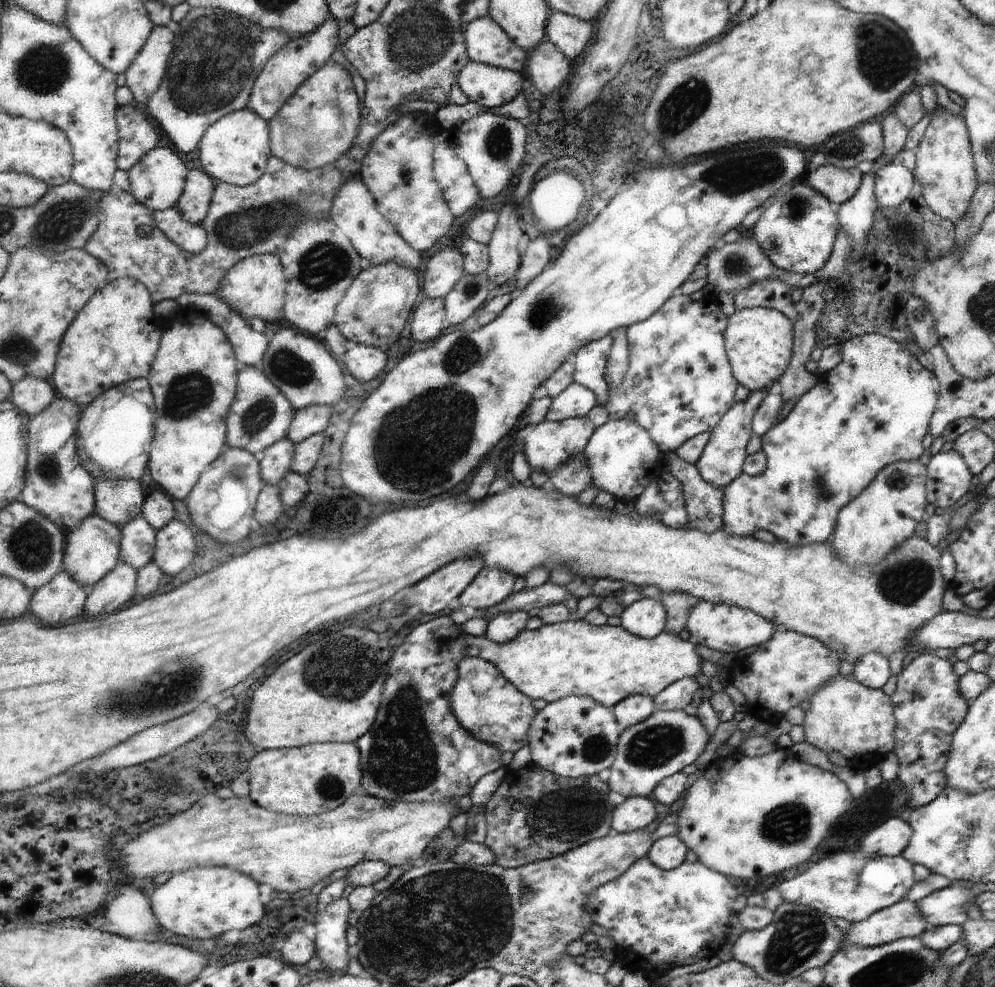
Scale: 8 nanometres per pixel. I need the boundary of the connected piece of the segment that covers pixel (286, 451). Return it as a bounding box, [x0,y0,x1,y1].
[261,438,297,486]

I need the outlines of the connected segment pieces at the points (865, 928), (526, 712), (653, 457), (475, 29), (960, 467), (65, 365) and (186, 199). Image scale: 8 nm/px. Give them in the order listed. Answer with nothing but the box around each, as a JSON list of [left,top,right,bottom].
[[845,900,927,948],[451,656,539,754],[583,420,659,500],[467,14,531,74],[925,452,975,510],[51,276,165,406],[177,170,217,224]]

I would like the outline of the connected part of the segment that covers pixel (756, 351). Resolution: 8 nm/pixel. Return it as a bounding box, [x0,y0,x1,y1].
[723,308,791,392]

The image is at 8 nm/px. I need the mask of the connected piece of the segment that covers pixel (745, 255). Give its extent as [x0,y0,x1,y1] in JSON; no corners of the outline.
[705,238,801,294]

